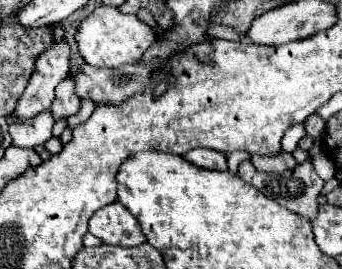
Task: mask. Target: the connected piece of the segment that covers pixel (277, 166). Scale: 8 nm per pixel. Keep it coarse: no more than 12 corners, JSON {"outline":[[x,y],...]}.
{"outline":[[291,153],[275,157],[253,155],[257,171],[283,173],[297,165]]}

